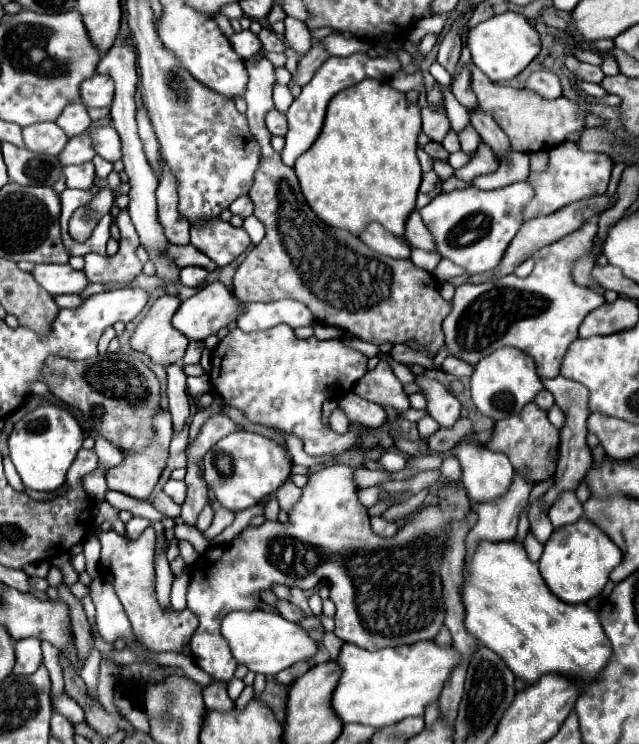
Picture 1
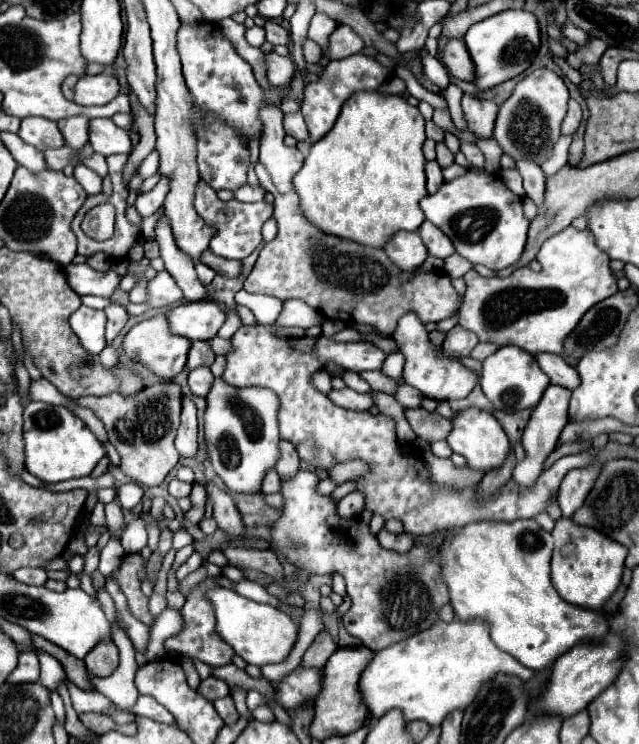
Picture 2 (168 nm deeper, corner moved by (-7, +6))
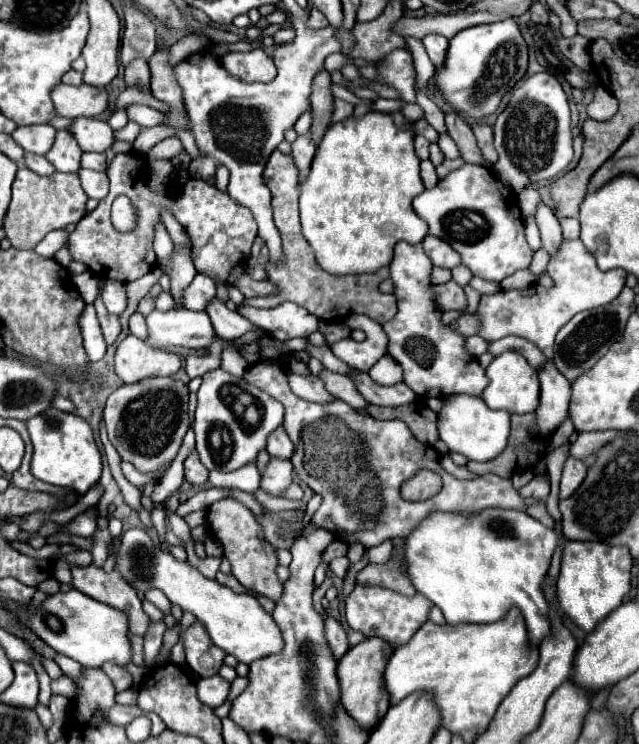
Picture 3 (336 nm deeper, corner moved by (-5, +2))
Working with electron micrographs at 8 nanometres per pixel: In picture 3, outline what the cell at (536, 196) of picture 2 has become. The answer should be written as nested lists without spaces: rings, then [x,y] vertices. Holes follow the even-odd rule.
[[[539,206],[537,208],[537,216],[535,216],[535,222],[541,230],[541,242],[543,242],[543,248],[555,256],[559,252],[559,246],[563,242],[563,234],[561,234],[561,226],[559,226],[559,220],[553,216],[553,210],[547,208],[547,206]]]

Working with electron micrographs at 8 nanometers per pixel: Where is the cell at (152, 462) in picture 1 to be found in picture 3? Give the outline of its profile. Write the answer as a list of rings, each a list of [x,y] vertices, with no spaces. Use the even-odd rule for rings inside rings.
[[[145,378],[127,384],[109,394],[103,410],[103,422],[109,440],[125,462],[131,462],[139,472],[157,472],[165,462],[171,462],[191,426],[187,412],[189,388],[173,378]]]

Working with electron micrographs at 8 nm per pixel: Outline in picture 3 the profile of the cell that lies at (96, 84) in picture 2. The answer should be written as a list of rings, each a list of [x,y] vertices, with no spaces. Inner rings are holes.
[[[57,84],[51,90],[51,100],[57,116],[79,118],[79,116],[99,116],[107,108],[107,92],[89,84],[69,86]]]

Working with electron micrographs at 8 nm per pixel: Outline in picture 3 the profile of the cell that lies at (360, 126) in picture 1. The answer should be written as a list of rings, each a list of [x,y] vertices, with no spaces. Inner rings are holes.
[[[367,112],[363,118],[335,122],[317,148],[311,174],[303,180],[299,196],[303,236],[311,244],[317,264],[333,276],[373,274],[389,266],[397,242],[405,240],[409,244],[419,244],[427,236],[427,222],[419,218],[411,206],[411,200],[423,190],[419,158],[413,150],[413,132],[397,128],[391,114]]]

